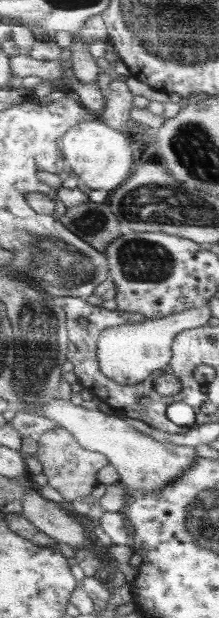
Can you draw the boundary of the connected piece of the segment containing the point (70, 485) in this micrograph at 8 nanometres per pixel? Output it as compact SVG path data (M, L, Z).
M60 426L46 431L38 438L38 442L37 458L45 467L44 474L48 477L50 487L59 491L64 500L74 502L78 497L88 497L95 493L100 486L98 472L111 464L110 458L81 446L72 431Z

